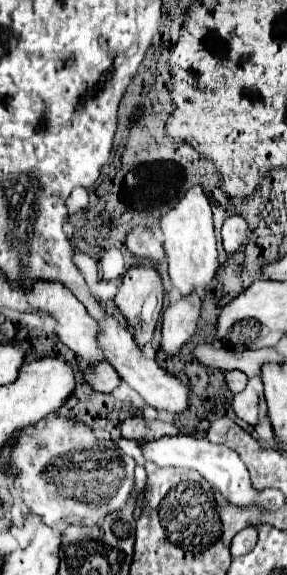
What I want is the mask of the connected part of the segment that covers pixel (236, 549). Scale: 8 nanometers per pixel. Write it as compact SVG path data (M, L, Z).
M246 527L234 535L232 545L230 545L230 553L232 553L232 557L242 557L242 555L250 553L254 549L254 545L256 545L256 529Z

